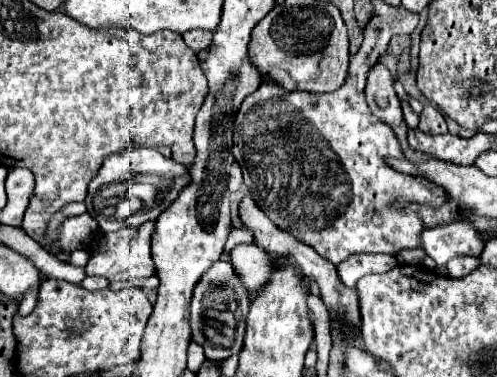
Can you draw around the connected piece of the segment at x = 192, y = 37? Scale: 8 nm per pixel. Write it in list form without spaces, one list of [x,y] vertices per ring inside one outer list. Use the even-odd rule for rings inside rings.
[[[196,29],[196,31],[188,31],[188,33],[184,33],[182,37],[184,37],[186,45],[192,47],[192,51],[200,53],[200,51],[204,51],[206,47],[210,47],[210,43],[212,43],[212,35],[214,35],[212,31]]]

